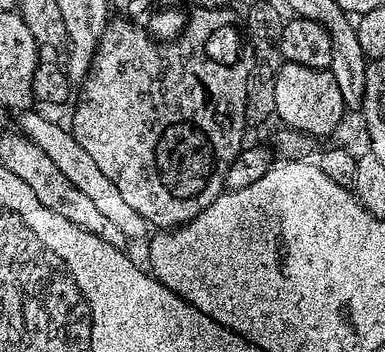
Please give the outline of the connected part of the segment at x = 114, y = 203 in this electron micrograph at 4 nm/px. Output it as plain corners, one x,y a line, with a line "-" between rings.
23,111
18,114
18,132
28,137
33,143
37,143
37,147
41,147
41,151
45,151
45,155
49,155
49,159
53,159
53,164
57,166
57,171
61,171
61,175
65,175
65,179
69,179
69,183
73,187
77,187
77,191
81,191
81,195
86,195
89,199
93,199
93,204
127,238
135,239
135,237
143,236
146,238
149,233
147,221
141,215
137,215
137,210
123,198
121,191
117,191
117,187
113,182
102,173
101,167
97,167
96,161
89,156
89,151
85,151
85,147
81,147
81,143
77,143
77,139
71,134
70,128
63,126
62,129
57,122
50,121
45,114
35,112

